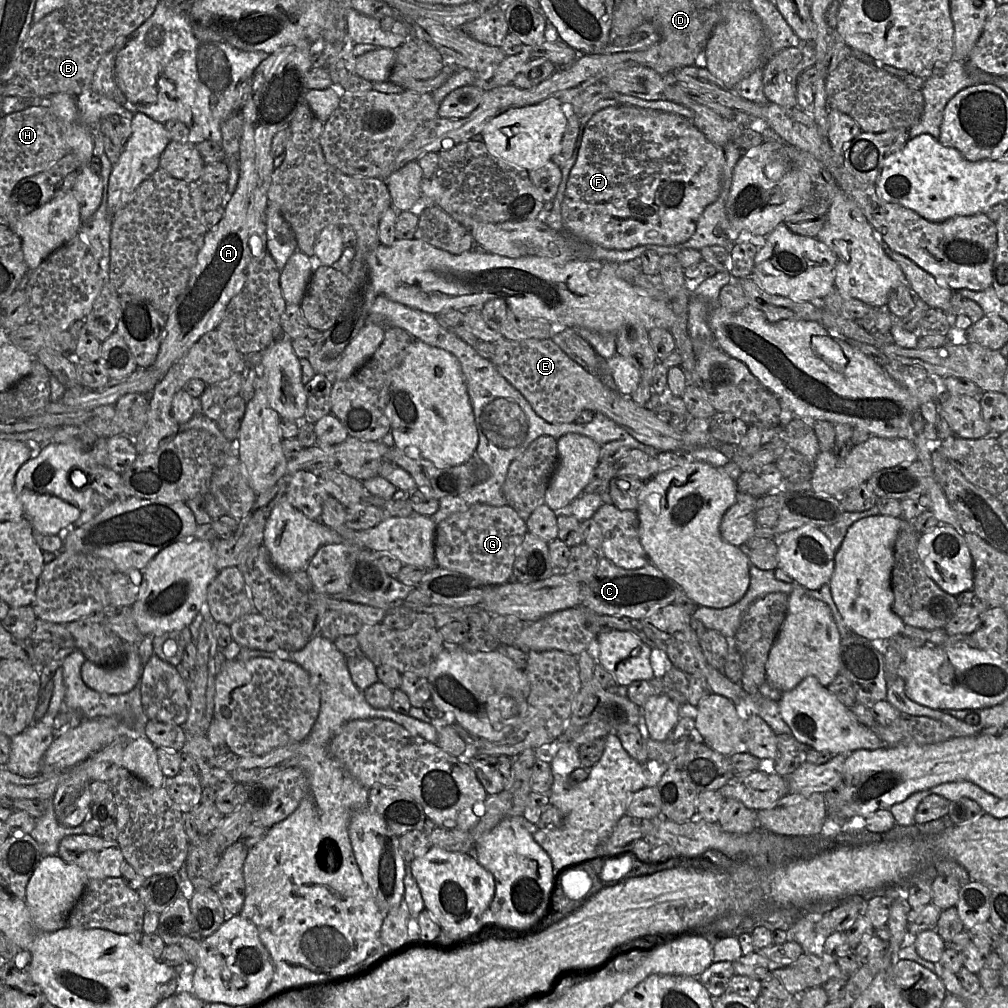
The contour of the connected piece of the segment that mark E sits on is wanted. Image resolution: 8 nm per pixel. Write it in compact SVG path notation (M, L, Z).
M503 337L493 344L495 351L490 361L496 370L523 395L533 411L550 424L574 422L582 411L590 410L613 420L634 439L658 453L691 452L701 447L688 443L682 432L674 430L650 409L638 406L630 397L603 384L595 373L590 373L570 359L551 339L512 341Z

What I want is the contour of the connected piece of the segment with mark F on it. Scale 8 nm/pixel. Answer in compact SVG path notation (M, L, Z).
M625 104L604 108L586 124L578 158L568 178L561 206L564 231L613 250L683 243L693 235L705 208L719 197L724 163L723 148L710 142L679 114Z

